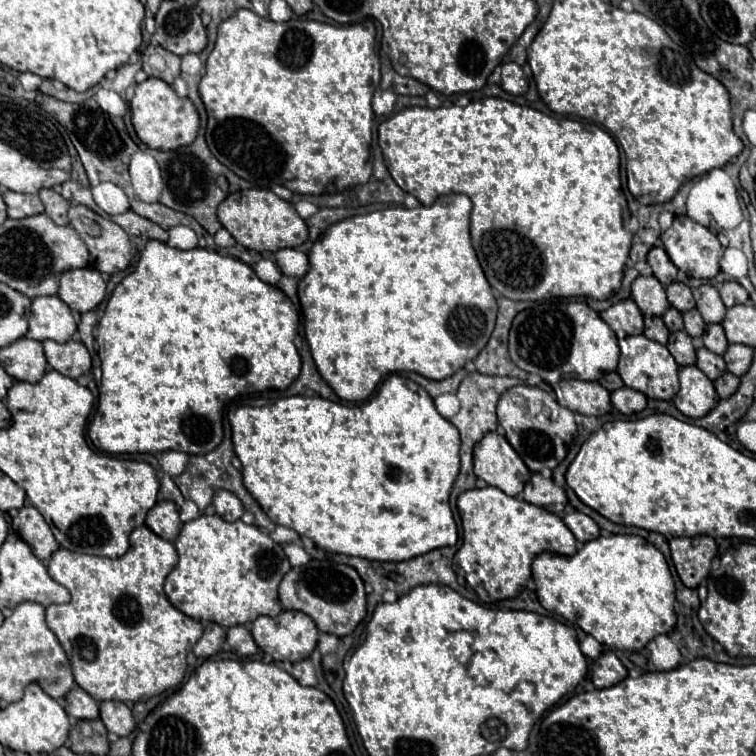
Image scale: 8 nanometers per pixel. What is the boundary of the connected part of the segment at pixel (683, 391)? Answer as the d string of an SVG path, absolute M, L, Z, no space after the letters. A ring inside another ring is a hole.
M695 365L681 367L679 381L681 381L681 389L675 395L673 403L683 415L697 419L707 415L715 407L717 391L713 387L713 381Z

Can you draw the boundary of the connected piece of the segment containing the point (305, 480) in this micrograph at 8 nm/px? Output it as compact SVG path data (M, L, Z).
M389 375L375 397L371 397L367 403L361 405L343 405L335 403L329 399L323 399L319 395L315 397L303 397L303 395L293 395L293 397L283 397L269 400L264 397L251 397L252 401L246 405L235 405L229 409L229 423L233 431L233 447L237 457L243 463L243 483L247 491L259 501L267 517L283 527L295 529L301 537L307 537L315 541L317 547L331 551L331 553L341 553L341 555L351 555L351 557L363 557L371 561L407 561L411 557L423 555L427 551L455 545L457 543L457 525L449 507L449 493L451 487L459 475L459 431L455 425L451 425L445 417L441 417L433 405L433 399L429 393L417 385L415 381L399 375Z

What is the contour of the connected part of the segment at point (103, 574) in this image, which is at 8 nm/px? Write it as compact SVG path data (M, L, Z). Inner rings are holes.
M147 525L137 527L131 533L127 553L117 559L83 553L79 555L67 549L57 549L51 555L47 565L49 575L69 589L71 601L67 605L49 605L45 609L47 625L65 649L77 685L87 689L95 701L147 701L183 681L187 671L187 653L203 635L203 625L175 609L163 591L163 581L175 565L175 545L155 535L151 529L147 529Z

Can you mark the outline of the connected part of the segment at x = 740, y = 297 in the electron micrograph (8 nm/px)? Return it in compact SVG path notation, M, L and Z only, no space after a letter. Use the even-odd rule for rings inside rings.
M725 281L721 285L719 293L721 293L721 299L723 299L725 307L733 307L737 303L747 303L749 301L749 293L737 281Z

